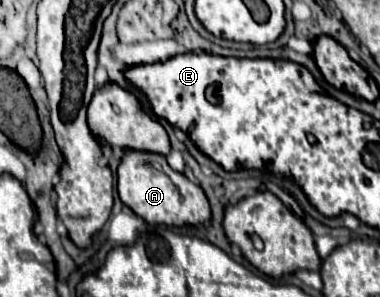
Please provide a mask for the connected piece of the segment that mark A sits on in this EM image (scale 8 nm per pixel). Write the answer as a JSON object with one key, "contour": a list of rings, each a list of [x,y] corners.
{"contour":[[[124,151],[122,163],[118,167],[118,195],[124,205],[128,205],[150,225],[204,225],[212,217],[204,191],[188,181],[182,173],[172,171],[166,159],[156,153]]]}

